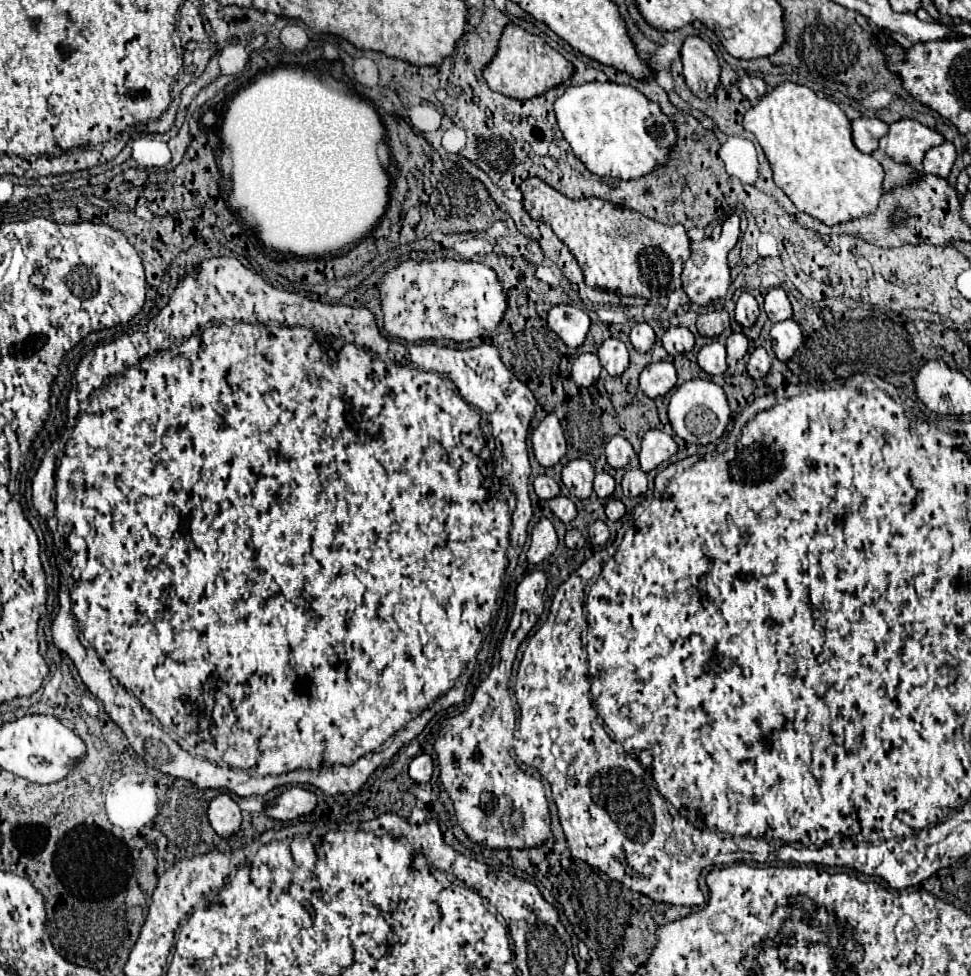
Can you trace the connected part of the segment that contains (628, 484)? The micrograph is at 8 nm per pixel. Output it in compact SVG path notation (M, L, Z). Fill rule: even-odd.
M627 470L623 476L623 494L633 498L647 492L647 474L643 470Z

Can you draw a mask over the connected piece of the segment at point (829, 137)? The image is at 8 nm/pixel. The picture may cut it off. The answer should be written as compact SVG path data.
M783 82L769 90L751 110L747 110L743 128L755 134L771 164L775 184L789 196L799 212L805 212L827 226L875 212L883 192L883 168L877 160L855 148L851 140L851 122L835 102L819 98L807 86Z

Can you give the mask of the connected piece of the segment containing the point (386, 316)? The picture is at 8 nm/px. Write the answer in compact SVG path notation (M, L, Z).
M439 258L433 262L417 262L417 260L405 260L399 266L385 272L385 276L379 282L379 300L381 300L381 312L383 312L383 328L389 336L417 342L417 340L453 340L457 344L469 342L473 338L481 338L485 332L495 332L501 324L509 304L507 294L497 278L495 270L487 268L481 262L465 262L465 260L453 260L453 258Z

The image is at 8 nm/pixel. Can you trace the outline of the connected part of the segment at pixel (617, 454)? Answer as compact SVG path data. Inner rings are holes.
M613 436L607 446L605 446L605 456L609 466L613 468L625 468L629 464L629 460L633 458L633 448L629 444L627 438L623 436Z

